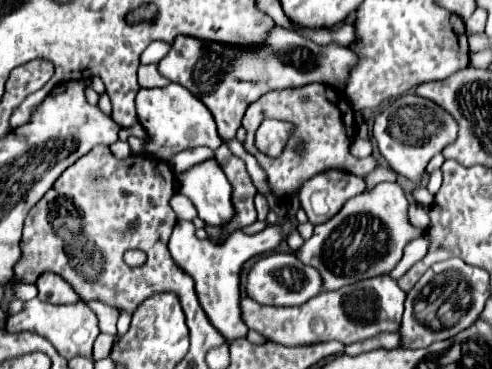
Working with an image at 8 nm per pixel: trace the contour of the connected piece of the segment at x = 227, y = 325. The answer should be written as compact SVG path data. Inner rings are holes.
M286 218L282 224L268 226L260 234L248 236L244 232L234 232L224 244L214 244L208 238L198 240L196 234L194 234L196 228L194 228L192 222L176 222L174 232L170 236L170 244L168 244L172 260L180 268L184 268L184 272L188 272L194 278L200 306L204 308L204 312L210 318L210 322L214 324L214 328L218 328L228 340L248 336L248 328L246 328L246 322L242 320L242 306L240 306L240 300L242 300L240 298L240 272L242 272L242 266L258 254L266 254L266 252L276 250L282 242L288 240L290 232L296 226L298 226L296 218Z

